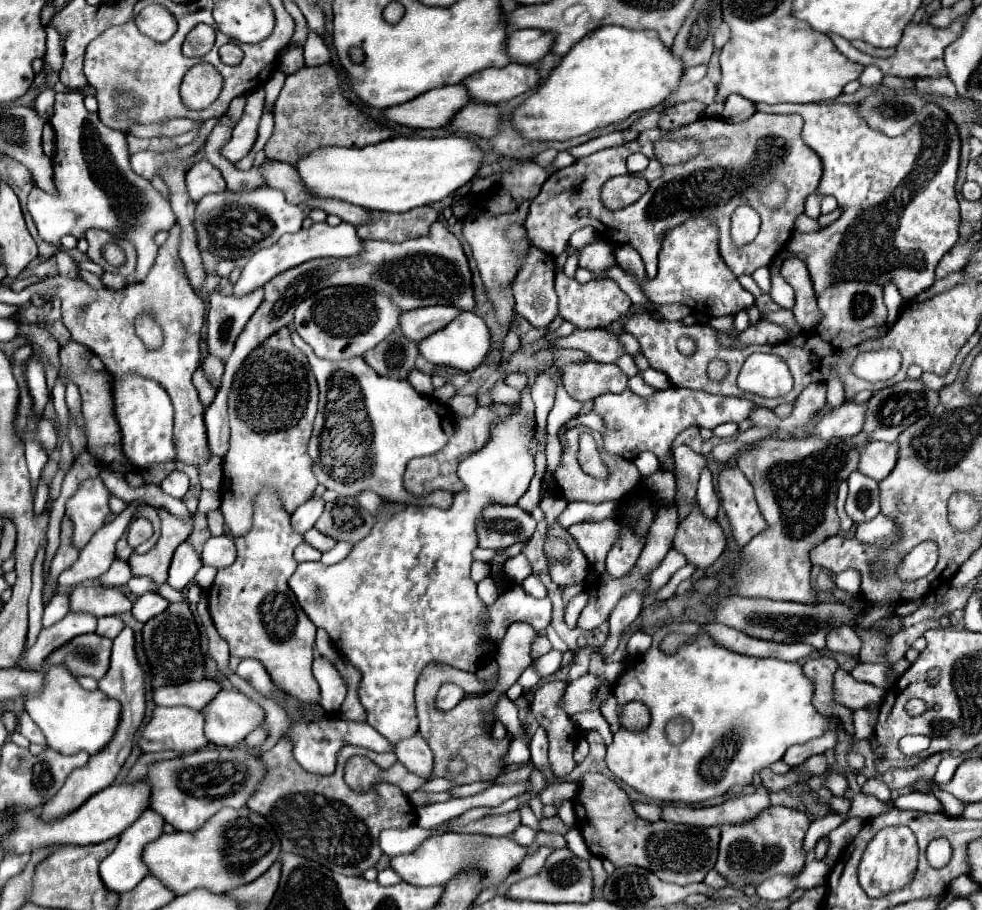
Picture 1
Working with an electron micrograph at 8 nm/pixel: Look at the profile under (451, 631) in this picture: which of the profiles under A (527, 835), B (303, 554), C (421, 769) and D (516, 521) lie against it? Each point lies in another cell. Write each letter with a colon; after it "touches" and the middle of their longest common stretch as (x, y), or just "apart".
A: apart
B: touches (308, 561)
C: touches (407, 738)
D: touches (481, 516)

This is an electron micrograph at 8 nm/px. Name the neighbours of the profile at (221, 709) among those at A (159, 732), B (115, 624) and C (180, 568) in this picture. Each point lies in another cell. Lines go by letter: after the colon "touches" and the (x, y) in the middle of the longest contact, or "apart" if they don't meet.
A: touches (204, 731)
B: apart
C: apart

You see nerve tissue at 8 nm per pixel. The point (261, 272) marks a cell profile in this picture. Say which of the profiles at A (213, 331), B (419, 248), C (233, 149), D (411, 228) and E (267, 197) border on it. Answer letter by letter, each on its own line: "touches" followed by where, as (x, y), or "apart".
A: touches (248, 293)
B: touches (315, 258)
C: apart
D: touches (358, 234)
E: touches (274, 243)

